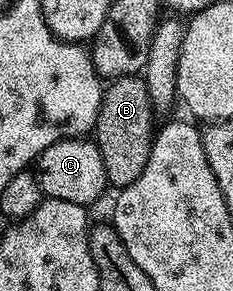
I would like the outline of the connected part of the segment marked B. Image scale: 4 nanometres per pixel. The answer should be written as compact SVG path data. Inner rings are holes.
M140 76L118 77L108 82L101 94L101 106L95 126L95 140L99 155L103 155L105 180L110 186L124 187L135 183L147 167L155 136L155 110L151 95Z

